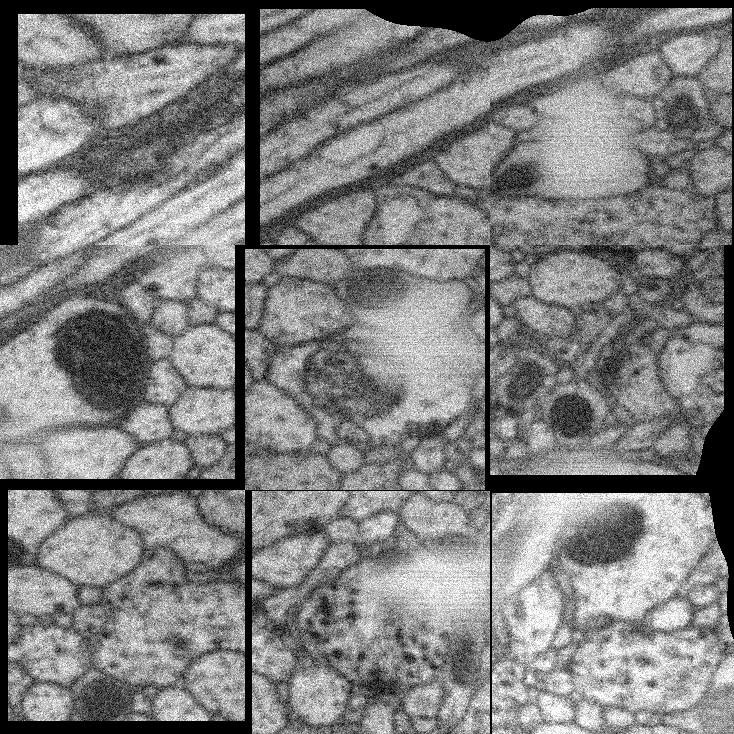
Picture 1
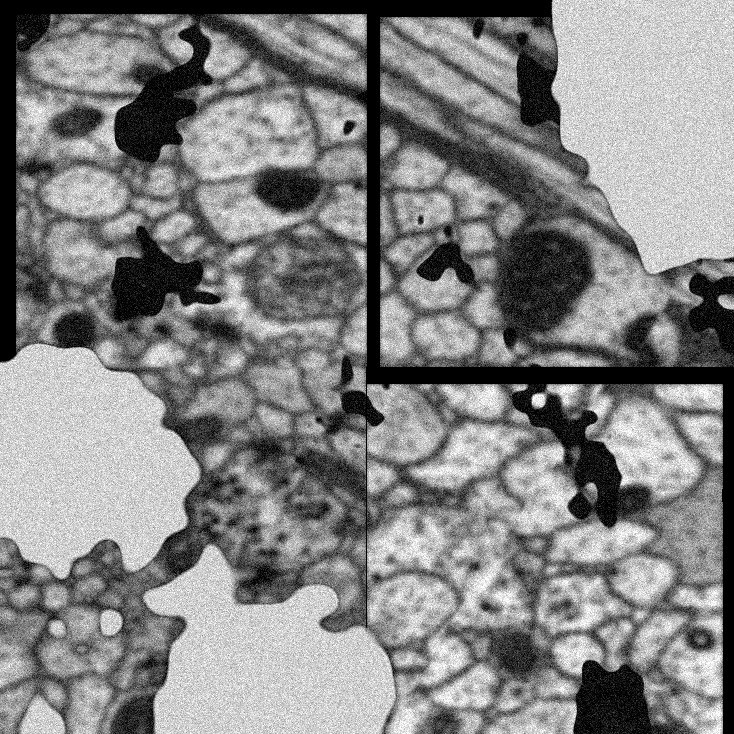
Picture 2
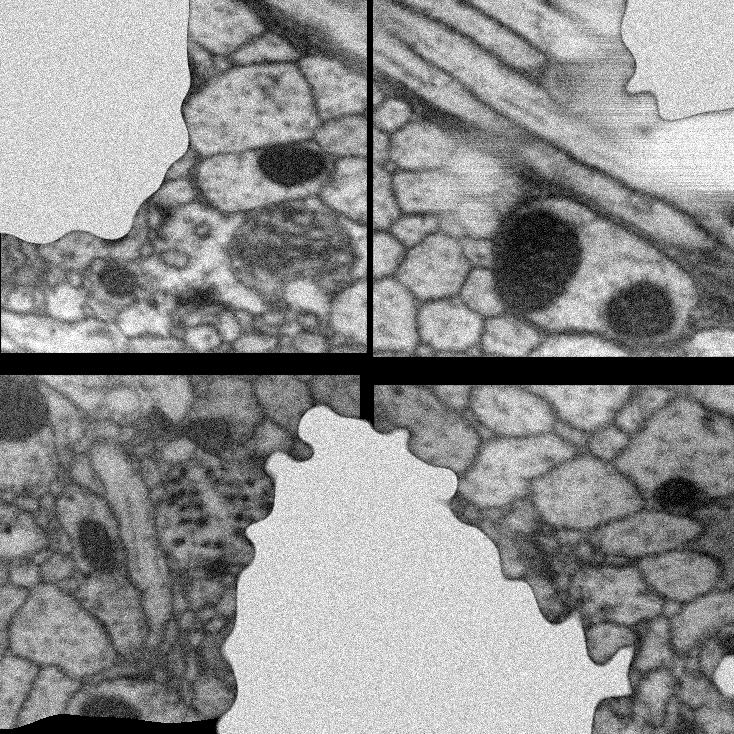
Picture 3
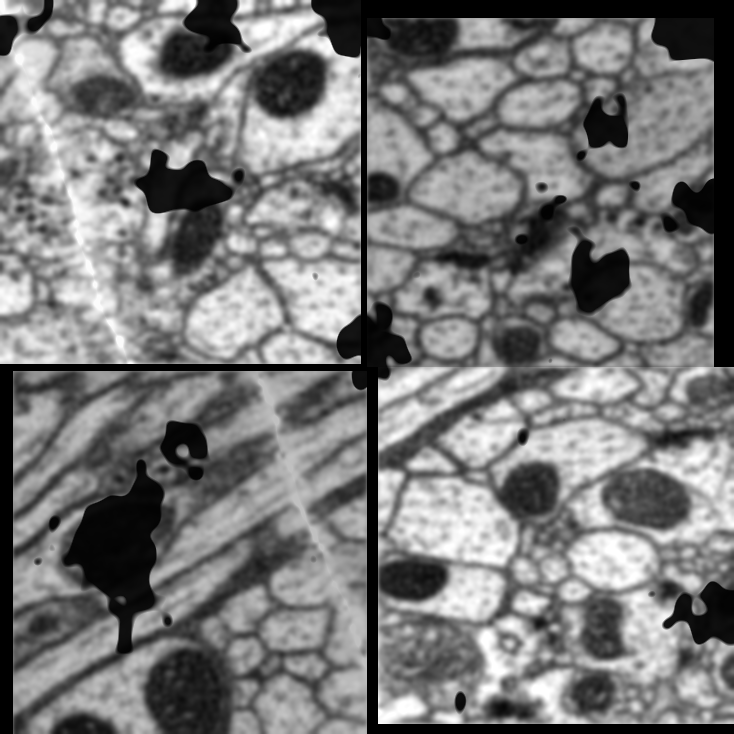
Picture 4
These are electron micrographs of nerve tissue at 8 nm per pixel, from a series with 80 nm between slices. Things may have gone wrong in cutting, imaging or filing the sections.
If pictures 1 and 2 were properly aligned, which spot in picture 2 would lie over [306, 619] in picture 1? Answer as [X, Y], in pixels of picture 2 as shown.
[339, 511]

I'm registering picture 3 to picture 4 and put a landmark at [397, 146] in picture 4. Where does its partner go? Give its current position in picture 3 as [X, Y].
[664, 451]

